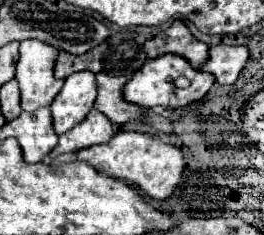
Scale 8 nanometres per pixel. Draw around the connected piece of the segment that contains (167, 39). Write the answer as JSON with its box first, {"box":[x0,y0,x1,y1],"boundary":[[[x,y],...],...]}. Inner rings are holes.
{"box":[145,21,209,69],"boundary":[[[173,21],[163,35],[153,37],[145,43],[145,53],[153,59],[165,53],[175,53],[185,57],[195,69],[201,69],[209,59],[209,47],[203,41],[197,41],[183,21]]]}

